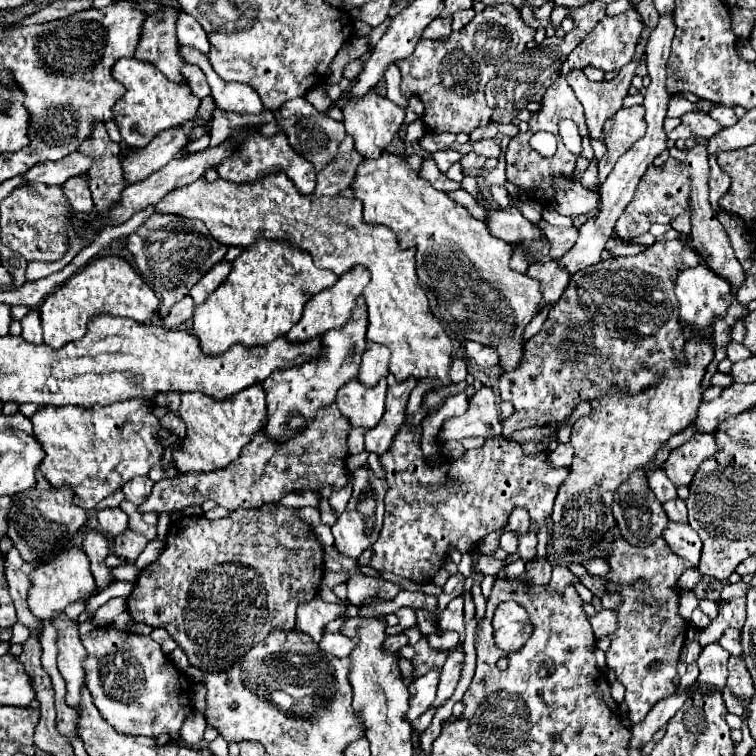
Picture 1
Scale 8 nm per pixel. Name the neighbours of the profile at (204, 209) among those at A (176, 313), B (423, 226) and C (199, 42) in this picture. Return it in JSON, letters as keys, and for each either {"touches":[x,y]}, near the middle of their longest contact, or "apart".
{"A":"apart","B":{"touches":[384,226]},"C":"apart"}

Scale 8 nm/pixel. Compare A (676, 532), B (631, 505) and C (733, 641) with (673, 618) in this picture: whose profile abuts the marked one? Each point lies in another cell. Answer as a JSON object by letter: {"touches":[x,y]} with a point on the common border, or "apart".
{"A":{"touches":[674,552]},"B":{"touches":[639,546]},"C":"apart"}

